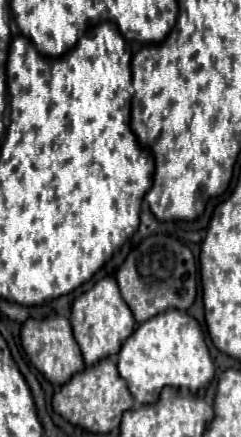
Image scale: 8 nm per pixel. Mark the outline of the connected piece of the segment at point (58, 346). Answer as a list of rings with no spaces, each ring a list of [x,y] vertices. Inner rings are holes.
[[[52,315],[46,319],[28,319],[22,325],[20,341],[22,341],[22,347],[28,355],[28,359],[32,361],[32,365],[54,385],[66,383],[72,375],[76,375],[84,367],[78,343],[74,341],[72,327],[70,327],[70,321],[66,317]]]

